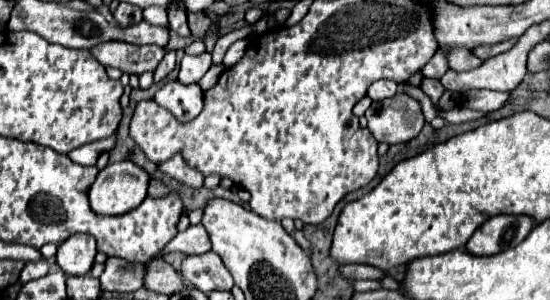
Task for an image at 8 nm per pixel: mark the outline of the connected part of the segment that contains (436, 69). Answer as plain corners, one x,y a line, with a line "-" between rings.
440,50
434,54
434,58
430,58
430,62
426,62
426,66
420,70
422,76
426,78
442,78
448,70
448,62
446,62
446,52

